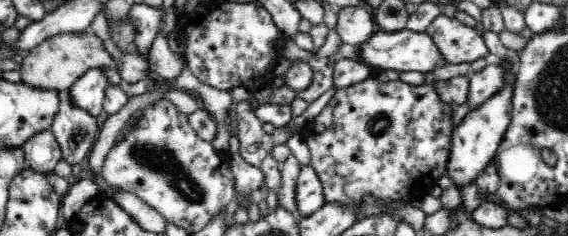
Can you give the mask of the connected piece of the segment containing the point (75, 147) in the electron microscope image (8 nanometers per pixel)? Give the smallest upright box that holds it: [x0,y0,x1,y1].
[49,90,97,165]

